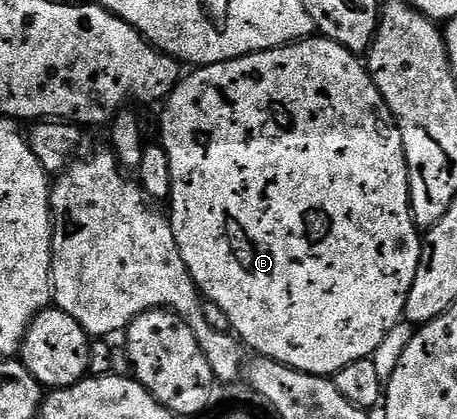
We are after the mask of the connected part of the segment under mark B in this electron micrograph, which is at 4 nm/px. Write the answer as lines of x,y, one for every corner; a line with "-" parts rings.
311,37
301,39
298,43
290,43
287,47
268,49
267,51
252,53
232,61
224,61
223,63
208,65
207,67
198,67
191,70
194,72
191,75
189,72
175,87
170,98
165,100
164,108
166,107
166,112
162,115
162,139
160,139
160,143
161,146
166,148
168,161
172,169
172,189
170,190
168,200
168,206
170,206
168,218
172,233
176,237
176,245
180,249
180,257
184,257
184,265
188,265
188,273
194,278
194,284
198,286
199,292
209,302
220,305
220,309
224,309
224,313
228,313
228,321
233,334
249,350
251,347
254,353
257,353
263,359
275,359
277,363
283,363
292,369
303,371
309,375
332,377
337,371
344,369
344,365
352,365
352,361
371,358
375,349
380,345
380,341
384,341
384,337
388,337
391,329
405,316
408,293
412,289
412,281
416,281
416,269
420,265
422,239
420,238
419,228
414,222
414,214
410,211
410,170
406,164
402,134
398,124
394,122
394,114
388,109
380,89
374,84
374,76
364,66
363,60
361,63
358,59
361,58
355,52
344,49
344,45
340,45
336,41
325,37

